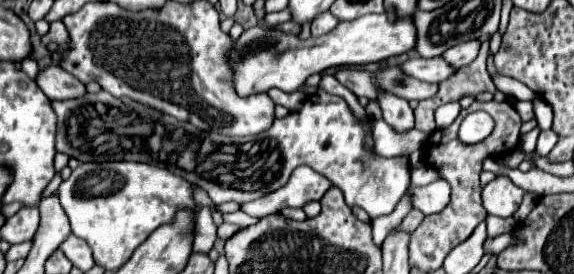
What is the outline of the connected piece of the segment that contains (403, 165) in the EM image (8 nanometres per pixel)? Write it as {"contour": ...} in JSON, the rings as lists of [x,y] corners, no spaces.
{"contour":[[[318,88],[312,100],[306,100],[302,110],[288,114],[282,120],[274,120],[270,130],[258,136],[244,136],[244,138],[230,138],[216,132],[202,132],[194,128],[190,122],[176,122],[174,118],[156,112],[140,102],[130,98],[114,98],[112,94],[100,90],[96,94],[82,94],[80,98],[72,100],[52,100],[52,110],[56,112],[56,150],[76,158],[80,162],[114,162],[114,160],[134,160],[146,162],[152,166],[162,166],[180,174],[188,182],[198,184],[206,190],[210,200],[218,206],[224,202],[250,202],[260,196],[266,196],[278,188],[282,188],[292,170],[306,164],[320,174],[328,176],[328,180],[342,190],[344,200],[348,206],[360,206],[368,212],[370,218],[390,214],[400,198],[404,196],[410,184],[410,170],[408,158],[380,158],[376,154],[368,154],[364,150],[364,128],[352,116],[344,98],[328,94],[326,90]]]}

